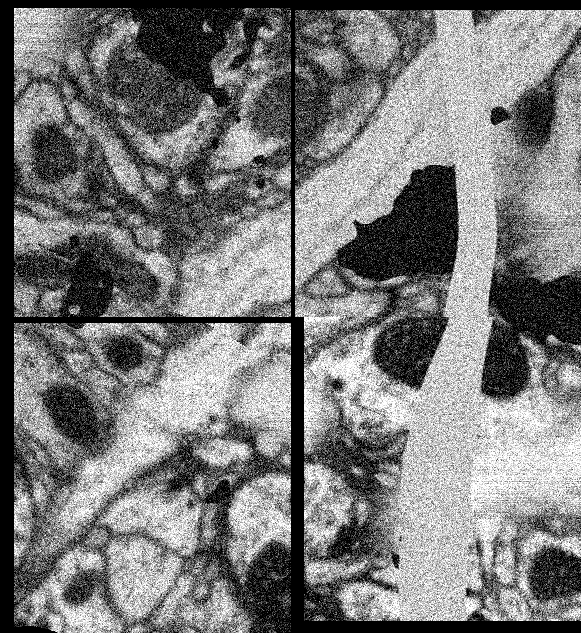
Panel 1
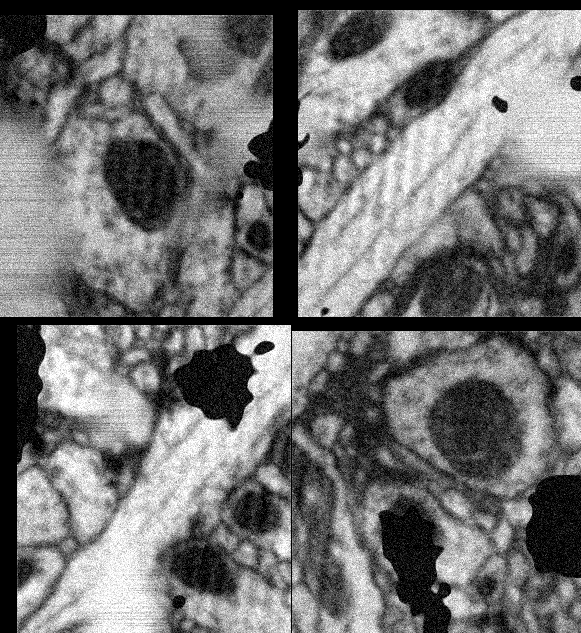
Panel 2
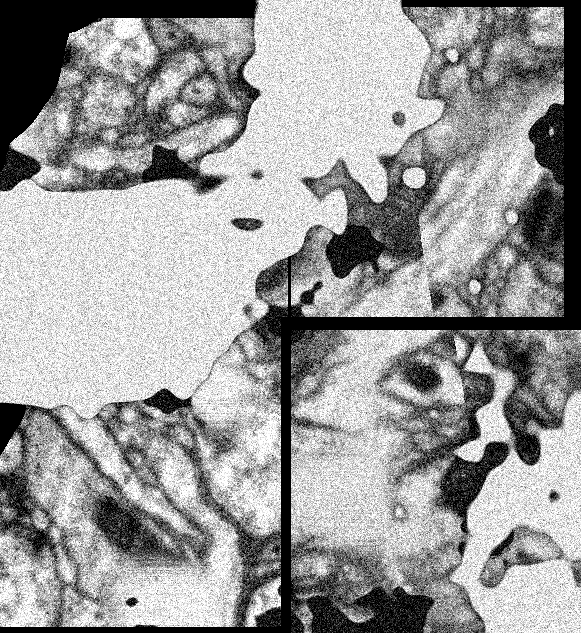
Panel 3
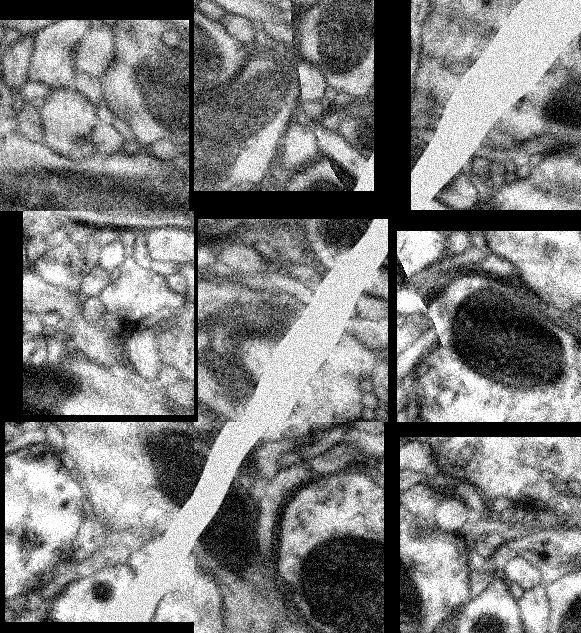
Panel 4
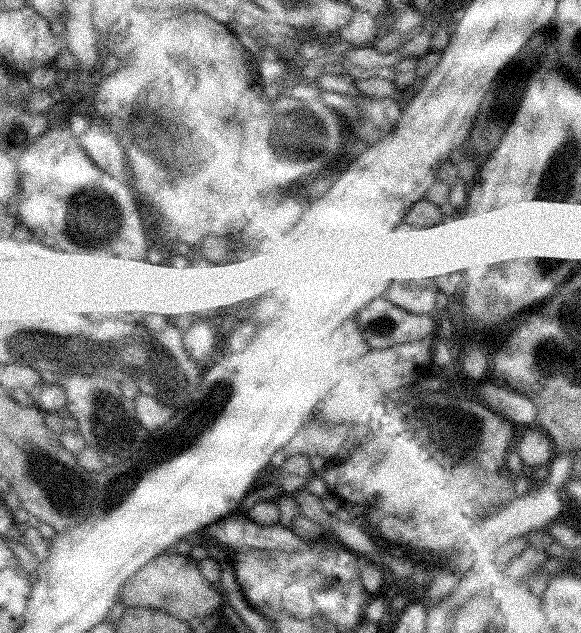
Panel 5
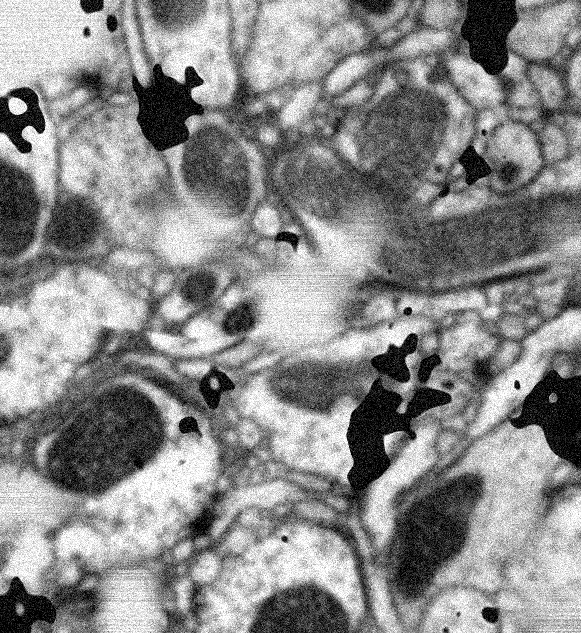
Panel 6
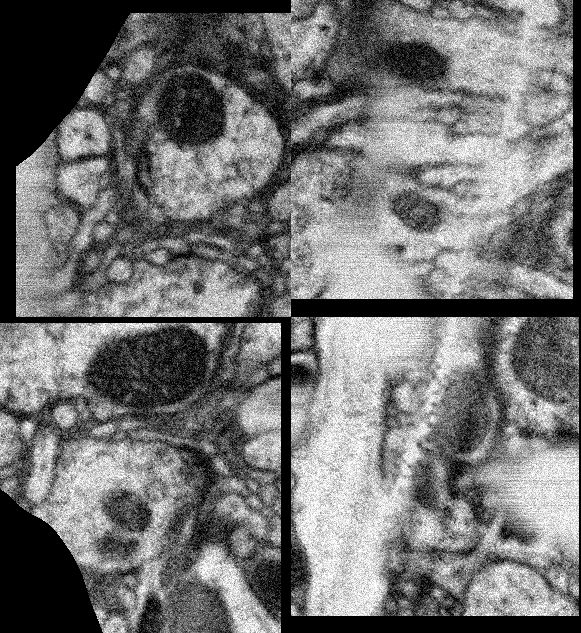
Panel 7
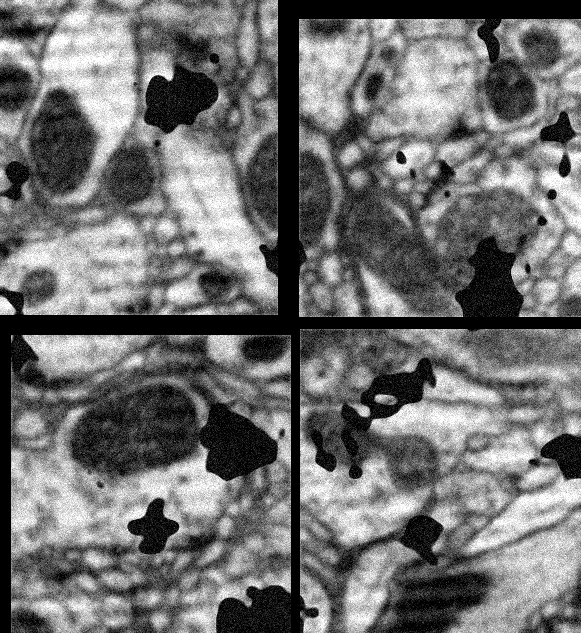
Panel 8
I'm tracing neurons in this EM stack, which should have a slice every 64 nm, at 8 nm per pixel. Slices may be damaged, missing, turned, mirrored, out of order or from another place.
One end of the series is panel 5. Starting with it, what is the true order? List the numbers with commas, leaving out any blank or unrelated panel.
5, 2, 1, 7, 3, 8, 6, 4

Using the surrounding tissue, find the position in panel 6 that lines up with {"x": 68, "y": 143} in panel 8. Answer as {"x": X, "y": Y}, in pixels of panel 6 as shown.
{"x": 7, "y": 212}

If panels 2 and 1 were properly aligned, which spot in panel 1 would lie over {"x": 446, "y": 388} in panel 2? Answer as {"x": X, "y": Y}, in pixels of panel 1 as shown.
{"x": 193, "y": 111}

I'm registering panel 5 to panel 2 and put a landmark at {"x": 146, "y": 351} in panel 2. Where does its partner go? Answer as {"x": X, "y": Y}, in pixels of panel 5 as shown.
{"x": 293, "y": 512}

